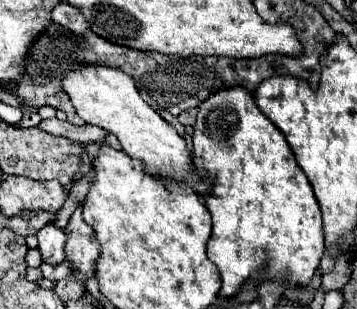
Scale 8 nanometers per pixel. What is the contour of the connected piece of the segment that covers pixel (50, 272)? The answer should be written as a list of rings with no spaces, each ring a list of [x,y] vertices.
[[[43,262],[41,264],[41,272],[43,272],[43,278],[49,278],[53,282],[59,282],[59,280],[63,280],[63,278],[67,278],[71,274],[71,268],[65,262],[61,262],[57,266],[49,266],[49,264]]]

